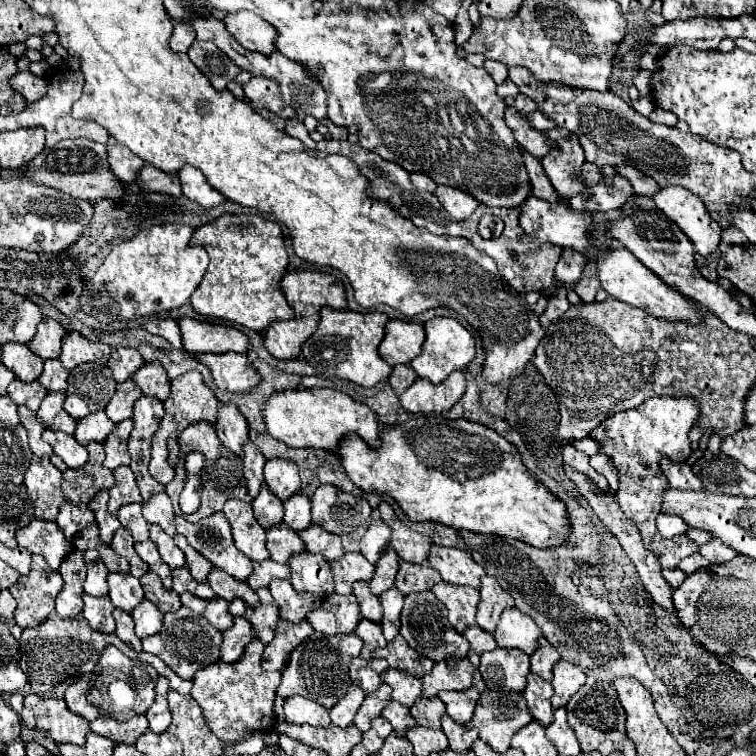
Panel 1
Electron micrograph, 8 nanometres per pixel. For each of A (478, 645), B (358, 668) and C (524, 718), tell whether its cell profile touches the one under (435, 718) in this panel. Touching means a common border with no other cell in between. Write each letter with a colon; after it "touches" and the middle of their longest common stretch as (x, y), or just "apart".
A: apart
B: apart
C: apart

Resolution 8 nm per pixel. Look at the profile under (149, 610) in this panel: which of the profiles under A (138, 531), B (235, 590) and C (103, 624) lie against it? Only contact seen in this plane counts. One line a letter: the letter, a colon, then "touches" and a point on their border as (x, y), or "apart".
A: apart
B: apart
C: apart

